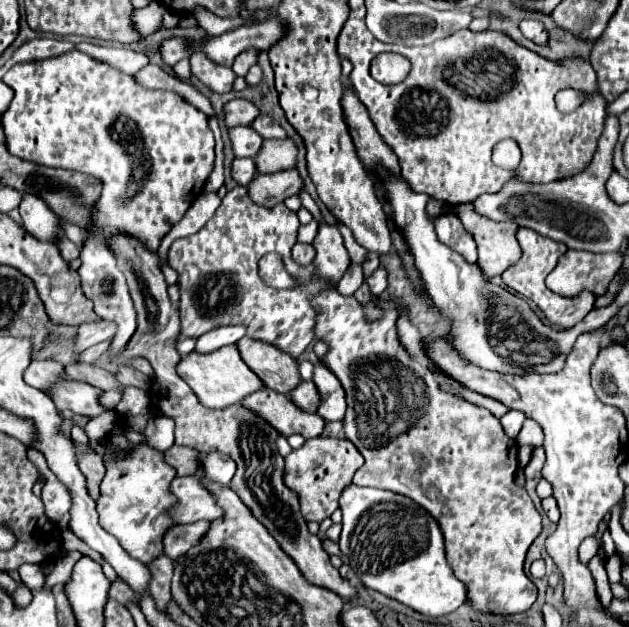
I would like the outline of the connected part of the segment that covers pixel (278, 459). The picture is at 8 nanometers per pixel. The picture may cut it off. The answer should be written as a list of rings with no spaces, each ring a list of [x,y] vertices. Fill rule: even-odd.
[[[125,233],[109,237],[107,243],[117,259],[119,271],[127,279],[127,287],[137,311],[137,331],[121,355],[145,357],[155,369],[151,405],[155,411],[175,421],[175,443],[183,447],[195,447],[195,451],[227,453],[237,463],[237,473],[231,479],[229,487],[251,509],[255,519],[267,527],[279,547],[295,561],[301,575],[311,585],[335,591],[343,601],[355,601],[357,589],[331,565],[329,555],[321,547],[321,539],[307,531],[307,523],[299,511],[297,495],[283,483],[283,457],[275,447],[279,433],[267,421],[263,421],[249,409],[243,409],[241,405],[231,405],[225,409],[203,407],[191,387],[177,375],[175,367],[181,359],[175,351],[175,341],[179,337],[179,311],[169,303],[167,283],[159,267],[159,255],[149,251],[141,239]]]

